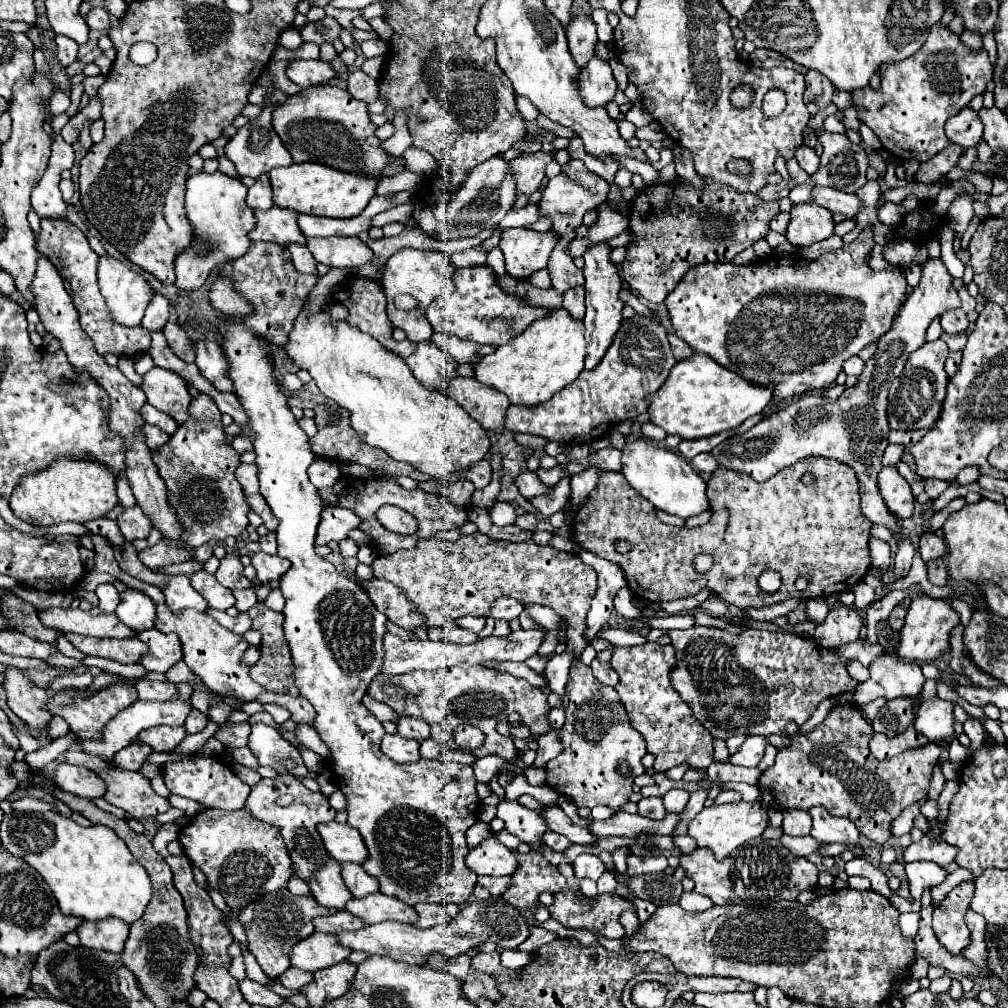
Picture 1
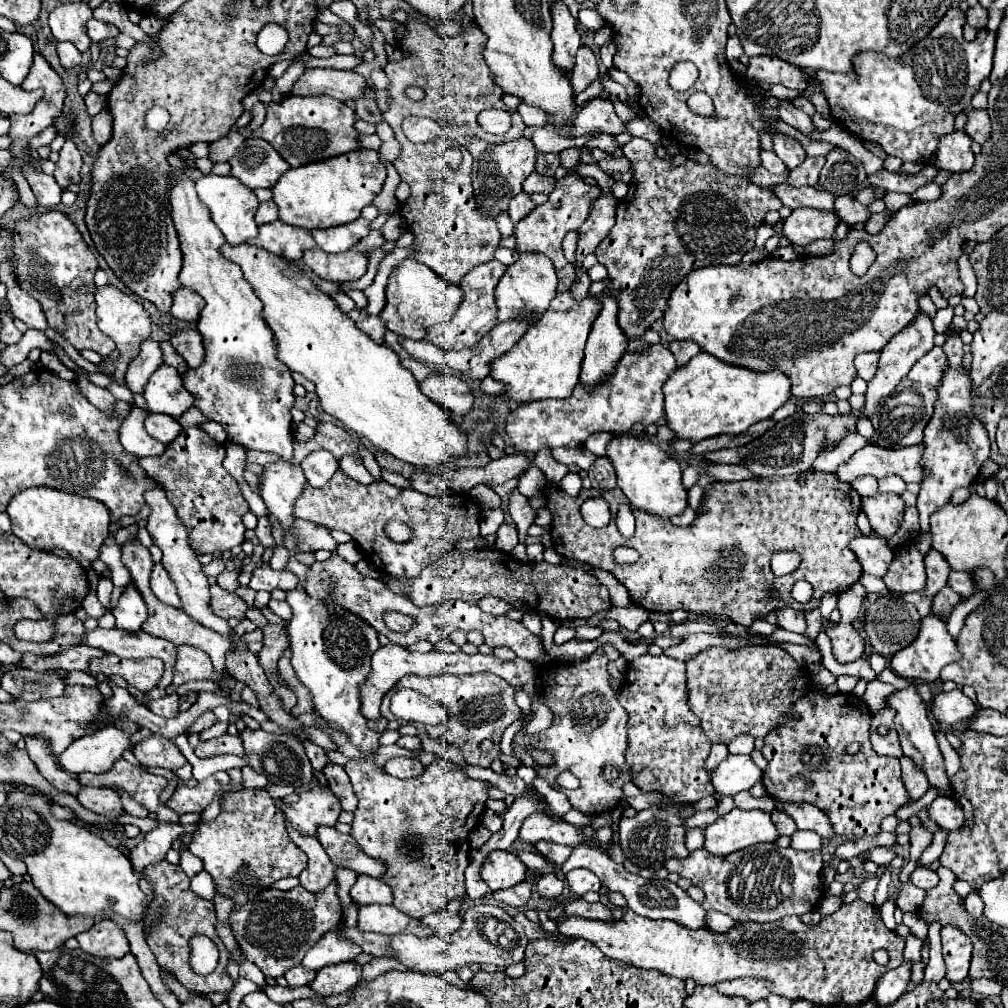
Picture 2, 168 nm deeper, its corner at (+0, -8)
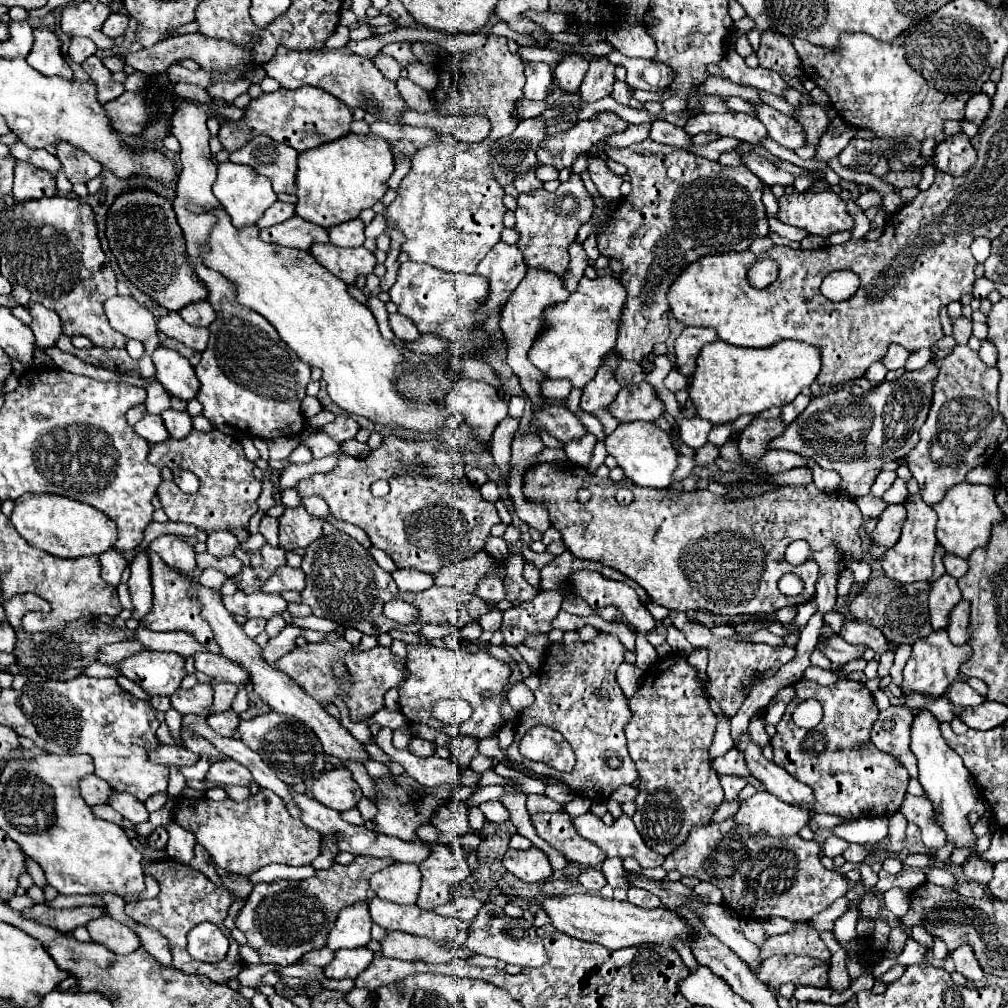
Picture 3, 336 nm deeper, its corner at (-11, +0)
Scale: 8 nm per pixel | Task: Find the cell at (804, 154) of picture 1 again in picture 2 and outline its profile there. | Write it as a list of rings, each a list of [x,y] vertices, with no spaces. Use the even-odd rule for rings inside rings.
[[[774,133],[774,135],[772,135],[772,147],[774,147],[774,153],[786,163],[788,169],[798,167],[798,165],[806,159],[804,147],[802,147],[796,139],[792,139],[792,137],[788,137],[788,135]]]

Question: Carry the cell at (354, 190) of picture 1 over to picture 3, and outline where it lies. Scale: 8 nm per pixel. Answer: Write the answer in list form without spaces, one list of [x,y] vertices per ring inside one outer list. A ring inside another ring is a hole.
[[[379,135],[341,137],[317,149],[299,155],[297,169],[297,215],[305,221],[317,223],[325,229],[355,219],[367,207],[373,207],[385,193],[387,181],[393,173],[393,155],[389,143]]]

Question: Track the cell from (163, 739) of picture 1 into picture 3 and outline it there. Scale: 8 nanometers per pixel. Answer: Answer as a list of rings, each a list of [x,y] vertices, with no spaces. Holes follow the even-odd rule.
[[[157,745],[155,749],[149,751],[149,757],[153,763],[161,763],[161,765],[195,765],[199,761],[199,755],[189,751],[187,747],[179,747],[179,745]]]

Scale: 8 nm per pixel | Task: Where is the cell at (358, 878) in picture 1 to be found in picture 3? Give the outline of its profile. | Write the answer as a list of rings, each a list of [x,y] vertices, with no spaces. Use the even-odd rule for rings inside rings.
[[[393,863],[373,873],[369,879],[369,885],[379,899],[401,903],[401,905],[411,905],[417,901],[417,895],[421,889],[421,873],[417,865]]]

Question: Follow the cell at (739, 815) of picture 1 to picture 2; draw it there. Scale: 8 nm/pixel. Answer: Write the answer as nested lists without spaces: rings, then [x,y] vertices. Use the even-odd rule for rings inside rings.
[[[732,809],[714,821],[714,825],[706,827],[704,849],[708,849],[712,855],[724,857],[756,843],[774,843],[778,837],[780,833],[772,823],[770,813],[760,809]]]

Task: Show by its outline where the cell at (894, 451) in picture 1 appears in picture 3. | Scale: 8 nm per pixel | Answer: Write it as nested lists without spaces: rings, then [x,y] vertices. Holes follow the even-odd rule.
[[[881,471],[881,473],[877,475],[873,487],[871,487],[871,493],[873,493],[875,497],[881,497],[881,495],[893,485],[895,479],[897,479],[897,473],[895,473],[895,471]]]

